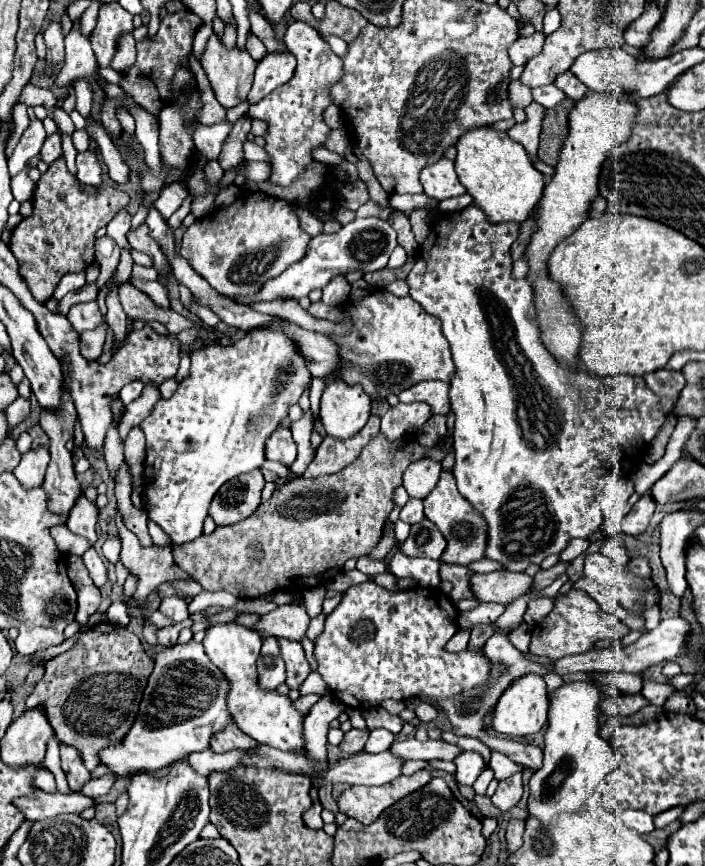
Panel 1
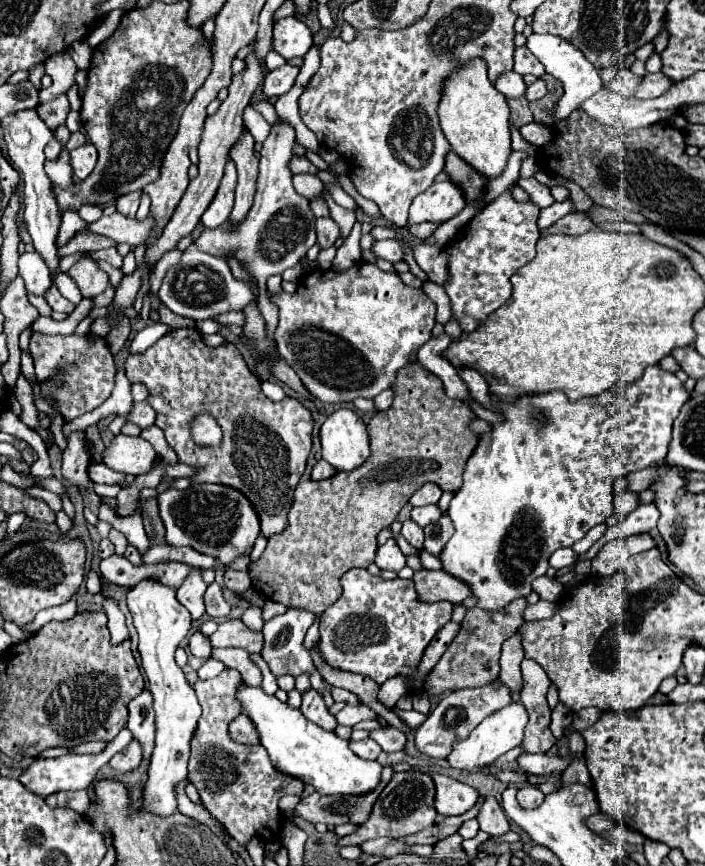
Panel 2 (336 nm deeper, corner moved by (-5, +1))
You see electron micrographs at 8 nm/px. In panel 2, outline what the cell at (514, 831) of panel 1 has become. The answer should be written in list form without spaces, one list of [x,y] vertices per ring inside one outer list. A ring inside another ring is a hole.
[[[527,785],[527,787],[523,787],[523,789],[517,791],[517,801],[519,801],[519,805],[525,807],[525,809],[533,809],[533,807],[541,805],[543,799],[545,799],[545,793],[541,793],[541,791],[539,791],[537,787],[533,787],[533,785]]]

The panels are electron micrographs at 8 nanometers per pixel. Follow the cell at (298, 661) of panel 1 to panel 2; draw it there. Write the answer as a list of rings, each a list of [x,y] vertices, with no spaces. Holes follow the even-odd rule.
[[[315,689],[303,693],[303,703],[301,703],[299,711],[301,711],[309,721],[317,723],[317,725],[319,725],[321,729],[325,729],[325,731],[335,731],[335,727],[337,727],[335,717],[327,711],[323,699],[319,697],[319,693],[317,693]]]

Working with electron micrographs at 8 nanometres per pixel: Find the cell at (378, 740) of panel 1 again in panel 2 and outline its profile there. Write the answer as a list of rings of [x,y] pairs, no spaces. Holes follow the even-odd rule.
[[[369,737],[363,741],[349,741],[349,747],[361,757],[361,759],[377,759],[377,755],[381,753],[381,747]]]

